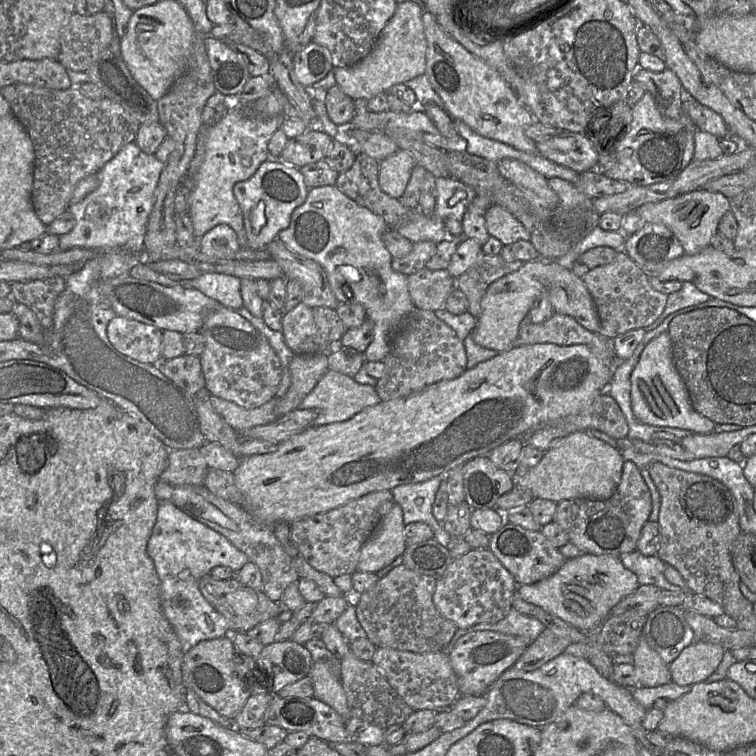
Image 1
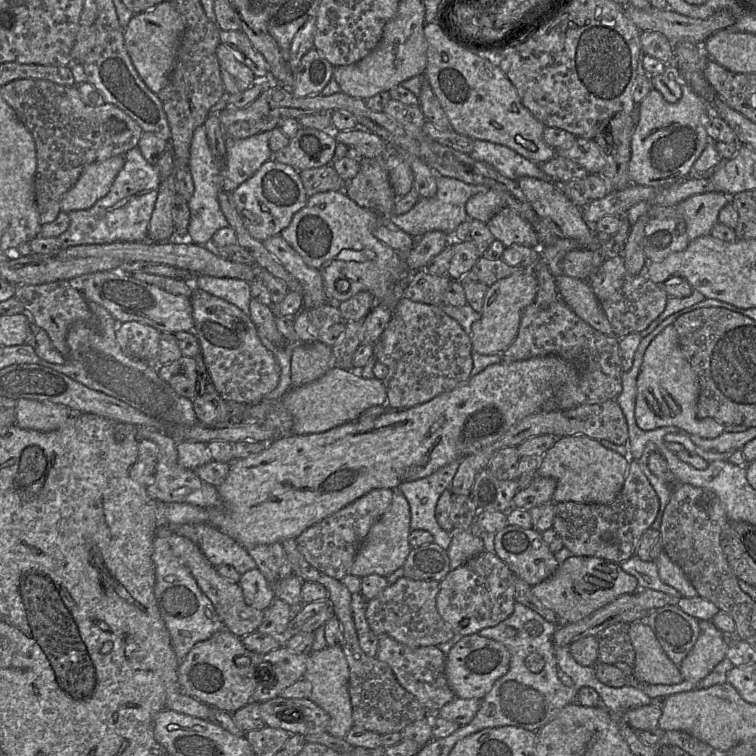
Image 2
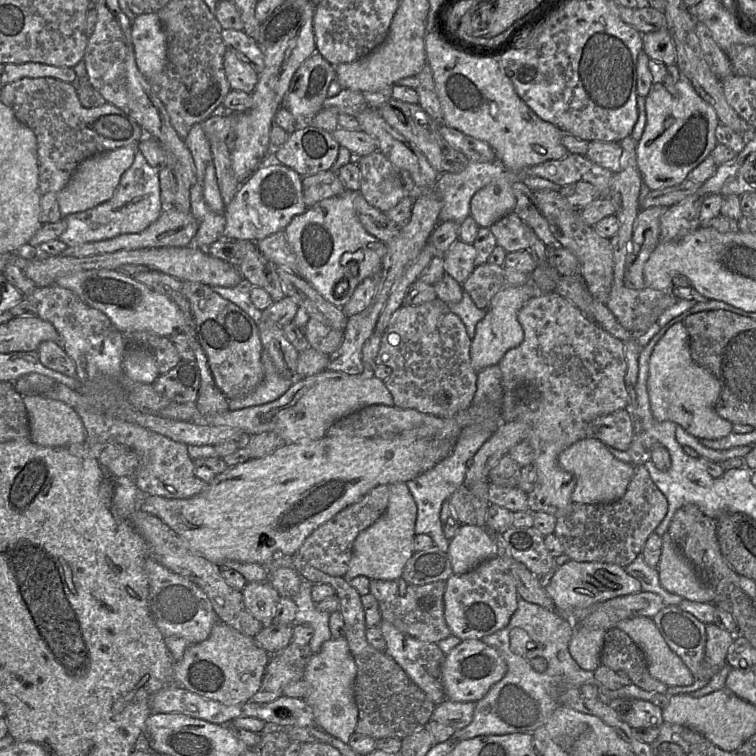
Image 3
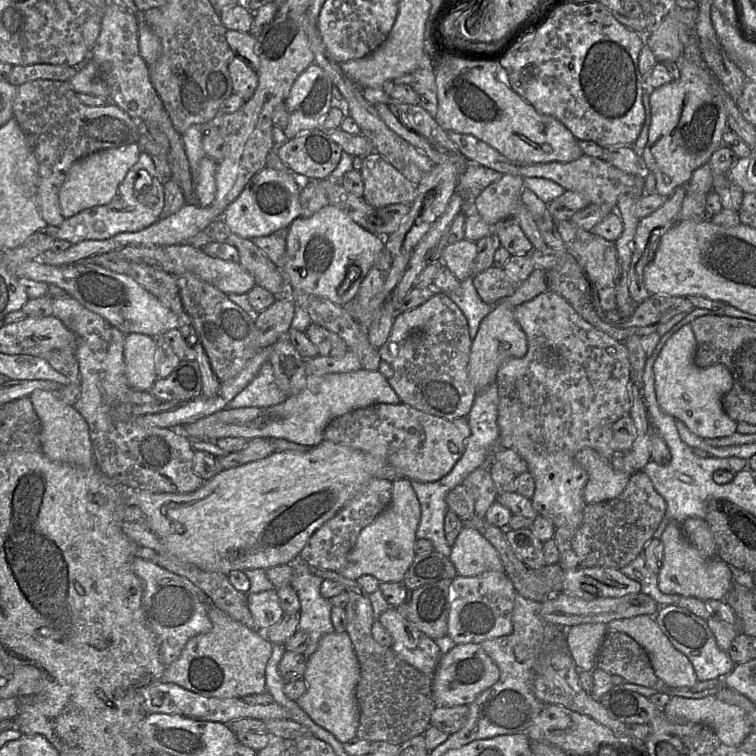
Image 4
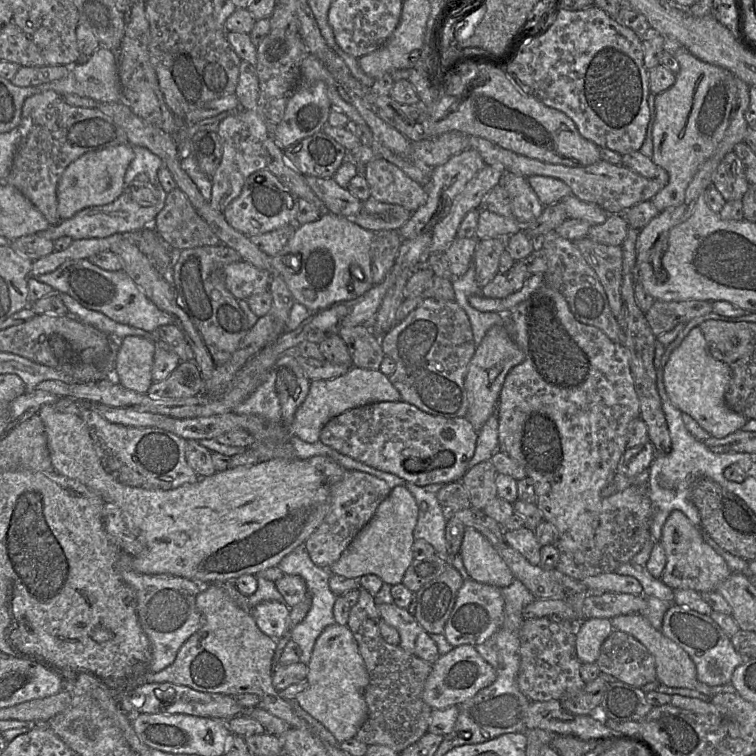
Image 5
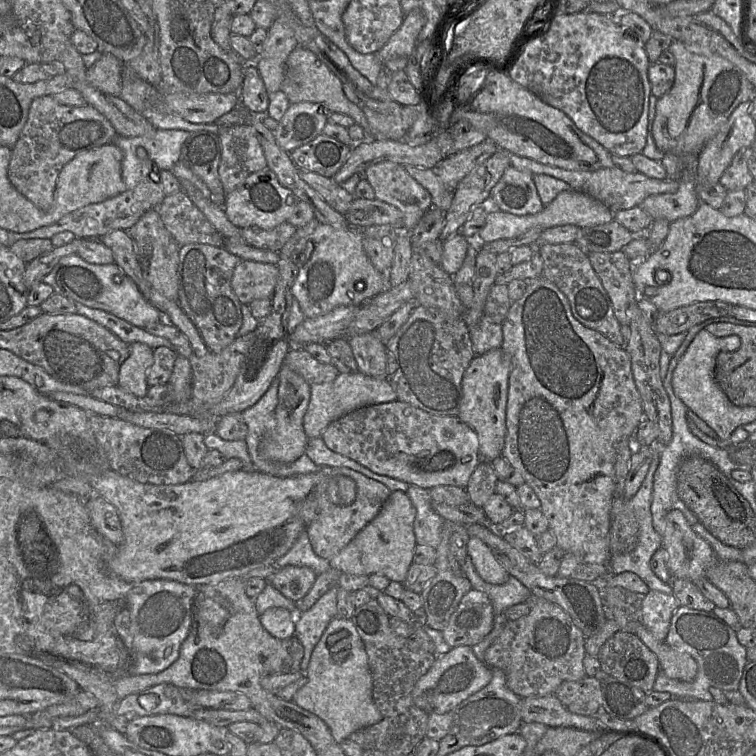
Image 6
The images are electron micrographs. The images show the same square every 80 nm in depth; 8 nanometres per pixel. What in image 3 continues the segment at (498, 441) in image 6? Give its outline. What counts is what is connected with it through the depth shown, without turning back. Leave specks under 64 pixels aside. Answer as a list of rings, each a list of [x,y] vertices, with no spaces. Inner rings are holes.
[[[530,282],[521,286],[505,288],[492,298],[487,307],[487,314],[477,323],[475,335],[471,339],[471,365],[477,373],[489,366],[499,364],[507,351],[522,343],[524,333],[518,320],[518,313],[536,293],[540,292],[537,292]]]

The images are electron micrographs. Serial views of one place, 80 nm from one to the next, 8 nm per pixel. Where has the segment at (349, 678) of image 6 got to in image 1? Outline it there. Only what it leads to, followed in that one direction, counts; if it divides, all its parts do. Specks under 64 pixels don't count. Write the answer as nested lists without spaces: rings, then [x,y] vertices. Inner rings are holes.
[[[332,657],[313,662],[307,676],[312,679],[314,697],[329,705],[347,721],[352,715],[340,679],[340,659]]]

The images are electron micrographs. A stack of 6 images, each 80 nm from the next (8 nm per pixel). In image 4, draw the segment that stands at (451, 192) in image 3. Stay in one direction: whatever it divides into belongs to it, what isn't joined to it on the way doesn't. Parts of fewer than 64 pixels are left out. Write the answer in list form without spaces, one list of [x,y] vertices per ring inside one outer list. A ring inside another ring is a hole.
[[[469,162],[459,176],[457,193],[464,199],[464,211],[466,214],[477,213],[475,211],[475,199],[490,184],[499,180],[502,174],[478,163]]]

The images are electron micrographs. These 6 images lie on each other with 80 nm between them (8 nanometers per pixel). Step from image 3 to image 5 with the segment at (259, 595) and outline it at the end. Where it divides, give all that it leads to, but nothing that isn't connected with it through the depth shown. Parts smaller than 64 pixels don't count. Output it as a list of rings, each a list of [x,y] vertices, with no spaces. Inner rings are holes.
[[[272,600],[259,603],[251,612],[260,631],[278,640],[290,632],[290,610],[284,602]]]

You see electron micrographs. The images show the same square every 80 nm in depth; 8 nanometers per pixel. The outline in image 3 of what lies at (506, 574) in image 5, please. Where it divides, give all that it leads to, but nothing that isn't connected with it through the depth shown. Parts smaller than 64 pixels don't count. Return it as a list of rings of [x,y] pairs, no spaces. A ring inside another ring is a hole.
[[[474,524],[461,525],[448,547],[455,574],[466,573],[496,554],[496,539],[486,527]]]

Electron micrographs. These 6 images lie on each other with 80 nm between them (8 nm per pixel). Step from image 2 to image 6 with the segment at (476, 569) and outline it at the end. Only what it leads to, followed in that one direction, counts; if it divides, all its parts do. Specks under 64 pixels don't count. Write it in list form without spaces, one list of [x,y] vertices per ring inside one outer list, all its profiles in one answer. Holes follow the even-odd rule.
[[[474,588],[469,590],[450,616],[442,630],[443,639],[453,647],[472,647],[492,630],[494,610],[488,596]]]

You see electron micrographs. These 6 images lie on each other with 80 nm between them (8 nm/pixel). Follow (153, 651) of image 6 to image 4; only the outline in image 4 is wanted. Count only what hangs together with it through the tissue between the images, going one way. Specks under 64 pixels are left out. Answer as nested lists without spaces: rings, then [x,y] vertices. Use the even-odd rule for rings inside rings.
[[[134,557],[132,568],[143,584],[143,608],[150,627],[158,637],[162,661],[168,666],[180,656],[192,637],[211,630],[212,623],[208,616],[209,598],[186,577],[149,560]]]

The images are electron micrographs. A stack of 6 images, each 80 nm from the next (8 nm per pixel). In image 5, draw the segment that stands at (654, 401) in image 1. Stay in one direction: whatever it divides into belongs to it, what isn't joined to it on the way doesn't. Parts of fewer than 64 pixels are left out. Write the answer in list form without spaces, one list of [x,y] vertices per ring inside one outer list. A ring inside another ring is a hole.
[[[694,327],[669,357],[664,369],[664,385],[671,402],[690,415],[709,434],[724,438],[746,424],[748,419],[731,410],[725,402],[725,393],[732,378],[731,368],[715,359],[700,327]]]

